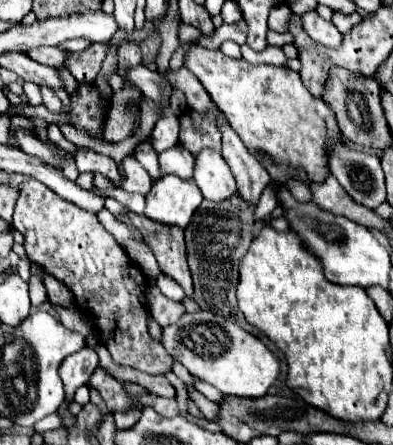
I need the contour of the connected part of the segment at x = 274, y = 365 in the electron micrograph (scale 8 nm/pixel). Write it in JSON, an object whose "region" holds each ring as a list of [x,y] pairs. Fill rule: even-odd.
{"region":[[[211,311],[185,313],[177,323],[163,327],[161,343],[175,361],[189,369],[191,375],[217,387],[225,395],[263,397],[279,377],[277,357],[257,337]]]}

